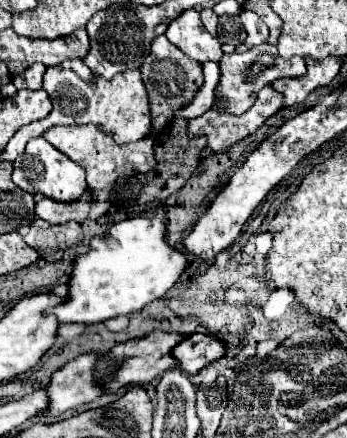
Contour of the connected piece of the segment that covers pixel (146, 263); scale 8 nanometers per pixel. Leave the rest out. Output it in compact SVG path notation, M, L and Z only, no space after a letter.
M134 217L120 221L108 229L106 235L92 239L92 249L86 255L80 255L70 273L70 297L66 303L50 309L60 323L100 323L118 315L132 315L144 305L164 297L164 293L174 287L188 265L188 257L170 247L166 241L166 221L162 217Z

